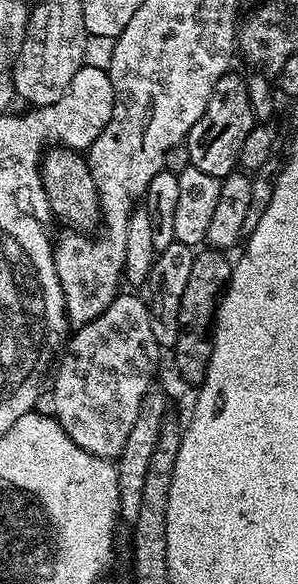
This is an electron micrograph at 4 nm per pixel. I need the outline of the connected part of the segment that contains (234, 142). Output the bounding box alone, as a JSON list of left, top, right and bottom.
[183,72,254,179]

